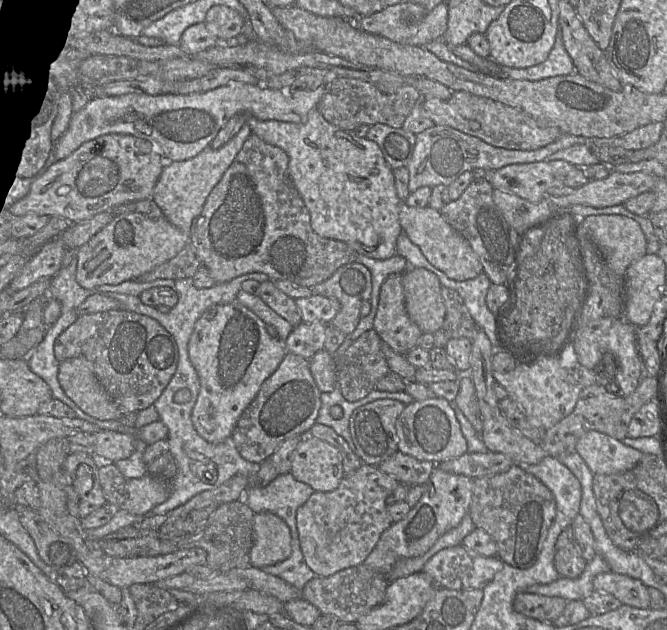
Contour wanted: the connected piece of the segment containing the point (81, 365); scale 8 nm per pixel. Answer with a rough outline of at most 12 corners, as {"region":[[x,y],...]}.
{"region":[[83,356],[59,363],[58,382],[101,421],[122,411]]}

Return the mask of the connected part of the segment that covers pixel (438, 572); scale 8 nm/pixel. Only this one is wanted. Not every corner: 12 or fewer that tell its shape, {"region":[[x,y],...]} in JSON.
{"region":[[462,544],[429,559],[422,572],[436,587],[483,589],[499,557]]}

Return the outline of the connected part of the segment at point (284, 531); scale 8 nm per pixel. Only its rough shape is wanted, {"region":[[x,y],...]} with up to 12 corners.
{"region":[[254,514],[250,564],[262,568],[291,555],[279,516]]}

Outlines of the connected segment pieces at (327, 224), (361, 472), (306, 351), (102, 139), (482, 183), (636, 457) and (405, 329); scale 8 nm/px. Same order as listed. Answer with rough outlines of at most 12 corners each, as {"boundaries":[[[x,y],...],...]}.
{"boundaries":[[[255,118],[316,234],[397,254],[402,201],[374,141]],[[362,464],[297,509],[317,577],[363,564],[400,482]],[[301,322],[284,341],[287,353],[309,360],[323,350],[327,326]],[[107,134],[56,161],[14,209],[70,224],[151,199],[165,161]],[[486,177],[439,212],[491,284],[515,261],[510,226]],[[588,431],[578,453],[594,475],[622,473],[643,457],[606,434]],[[402,276],[383,282],[373,329],[405,356],[423,333],[407,314]]]}

